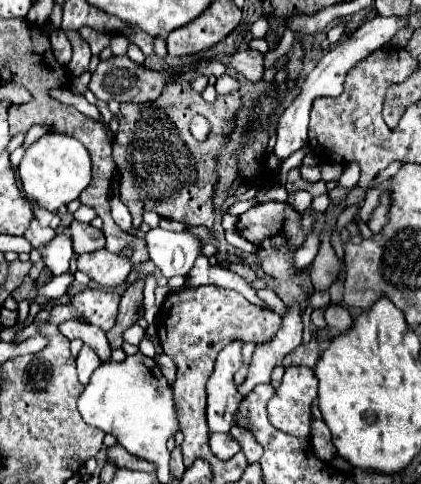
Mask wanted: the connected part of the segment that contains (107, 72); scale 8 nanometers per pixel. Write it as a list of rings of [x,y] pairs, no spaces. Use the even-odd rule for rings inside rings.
[[[112,56],[104,62],[98,64],[96,72],[92,74],[90,78],[90,84],[88,84],[88,90],[92,90],[92,94],[98,98],[98,100],[116,100],[116,102],[152,102],[154,98],[160,96],[162,88],[166,86],[166,82],[170,80],[170,74],[174,70],[168,70],[168,72],[154,72],[154,70],[148,70],[144,68],[142,64],[136,64],[132,62],[128,56]]]

